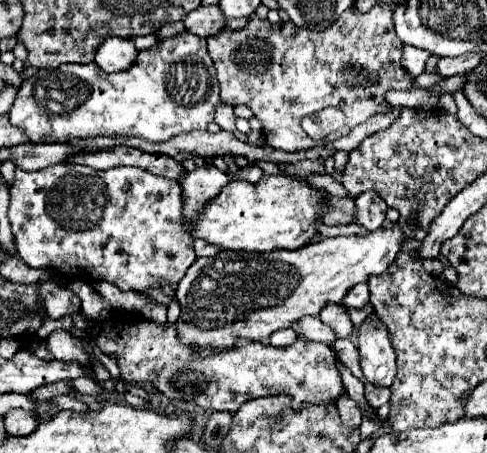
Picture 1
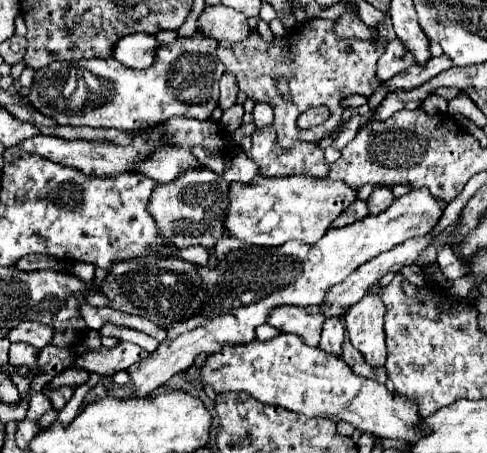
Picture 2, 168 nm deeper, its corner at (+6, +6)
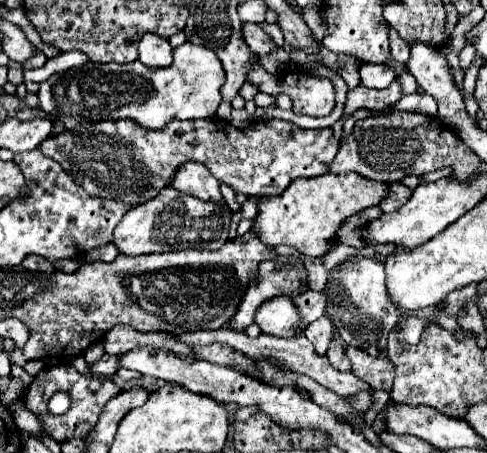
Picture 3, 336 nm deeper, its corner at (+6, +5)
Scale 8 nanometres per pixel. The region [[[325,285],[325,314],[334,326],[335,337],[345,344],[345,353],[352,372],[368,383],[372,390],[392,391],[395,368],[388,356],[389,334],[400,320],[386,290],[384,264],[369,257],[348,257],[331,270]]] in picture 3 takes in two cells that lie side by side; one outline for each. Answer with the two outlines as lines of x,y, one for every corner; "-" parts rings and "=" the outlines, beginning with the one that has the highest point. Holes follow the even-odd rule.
348,257
331,270
325,285
327,304
325,314
334,326
335,337
345,346
358,347
375,358
388,356
389,334
400,320
386,290
384,264
369,257
=
345,346
345,353
354,375
367,382
372,390
392,391
395,368
389,358
371,357
364,350
352,346

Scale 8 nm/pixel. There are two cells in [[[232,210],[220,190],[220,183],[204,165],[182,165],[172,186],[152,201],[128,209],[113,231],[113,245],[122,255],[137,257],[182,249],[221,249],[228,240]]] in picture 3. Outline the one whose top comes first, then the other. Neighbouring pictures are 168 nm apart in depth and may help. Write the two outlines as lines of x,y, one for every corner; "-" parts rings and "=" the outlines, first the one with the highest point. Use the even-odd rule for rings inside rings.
182,165
173,178
173,188
208,204
228,208
220,190
220,183
204,165
=
170,186
152,201
128,209
113,231
113,245
122,255
137,257
182,249
221,249
228,240
232,210
208,204

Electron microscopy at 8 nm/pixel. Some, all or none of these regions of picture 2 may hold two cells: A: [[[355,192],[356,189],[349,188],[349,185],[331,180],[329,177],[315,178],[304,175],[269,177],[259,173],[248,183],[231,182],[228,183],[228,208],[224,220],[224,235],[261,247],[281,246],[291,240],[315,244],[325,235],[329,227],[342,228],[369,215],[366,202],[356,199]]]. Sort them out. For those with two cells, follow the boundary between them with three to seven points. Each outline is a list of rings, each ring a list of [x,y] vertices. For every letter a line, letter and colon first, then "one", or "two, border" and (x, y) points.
A: two, border (356, 199), (332, 220), (331, 226)

